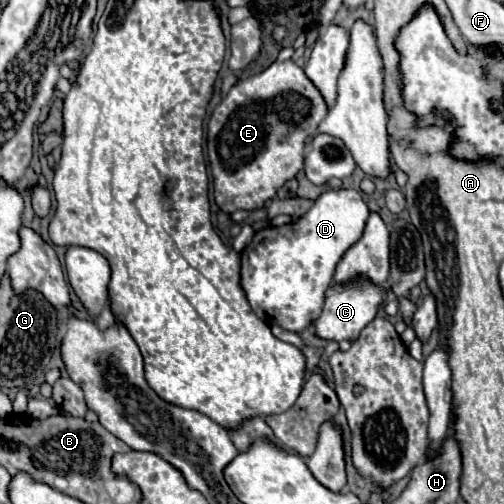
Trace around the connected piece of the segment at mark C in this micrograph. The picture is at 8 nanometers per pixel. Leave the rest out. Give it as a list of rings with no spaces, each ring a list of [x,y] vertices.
[[[362,275],[348,279],[346,283],[332,283],[324,293],[324,305],[320,315],[312,321],[314,335],[326,341],[356,341],[360,331],[376,317],[378,309],[384,305],[386,289]]]

